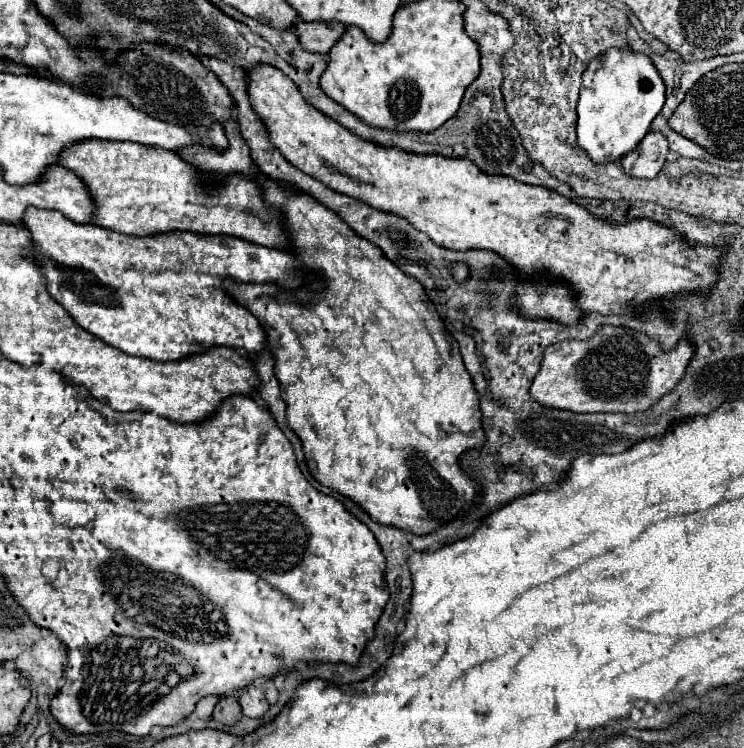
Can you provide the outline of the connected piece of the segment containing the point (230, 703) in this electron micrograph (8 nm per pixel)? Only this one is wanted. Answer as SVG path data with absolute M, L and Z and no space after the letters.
M226 696L226 700L220 700L218 706L214 708L214 720L222 722L224 726L232 726L238 722L238 718L242 716L240 712L240 704L238 704L238 696Z

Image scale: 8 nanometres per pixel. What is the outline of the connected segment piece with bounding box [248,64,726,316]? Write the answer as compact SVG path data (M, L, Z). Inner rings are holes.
M264 64L262 68L254 68L254 72L250 72L248 94L254 110L270 128L270 140L274 140L282 156L286 156L286 160L290 160L302 172L318 178L336 192L370 204L376 210L392 212L406 218L414 228L426 232L438 246L450 250L486 248L500 254L524 276L538 276L540 272L560 276L576 292L576 302L582 310L598 312L604 316L640 316L646 312L650 302L674 300L676 296L688 292L698 296L710 296L714 284L718 282L720 258L726 252L724 246L690 244L674 228L668 228L650 218L638 218L624 224L598 218L584 206L572 202L570 198L564 198L554 190L542 186L526 186L508 176L484 174L468 158L448 158L442 154L412 154L400 148L386 148L362 140L348 128L342 128L338 122L310 106L288 76L284 76L276 68L266 68Z

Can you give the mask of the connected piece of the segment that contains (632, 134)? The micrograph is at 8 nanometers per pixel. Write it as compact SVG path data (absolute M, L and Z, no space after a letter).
M610 48L598 54L582 74L580 100L578 100L578 144L588 152L594 162L610 162L632 152L638 142L650 132L652 120L664 106L664 82L646 54L632 52L628 48Z

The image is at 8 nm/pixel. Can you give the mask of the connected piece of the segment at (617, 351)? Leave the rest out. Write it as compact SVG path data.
M602 326L594 338L590 340L564 340L558 344L552 344L544 352L542 368L538 376L534 378L534 384L530 388L530 394L544 406L558 408L558 410L570 410L570 412L640 412L648 408L650 402L660 400L674 384L682 378L682 372L686 370L686 364L690 362L690 356L694 354L694 346L688 340L680 340L676 350L662 352L660 346L650 340L646 334L630 330L630 328L616 328L616 326Z

